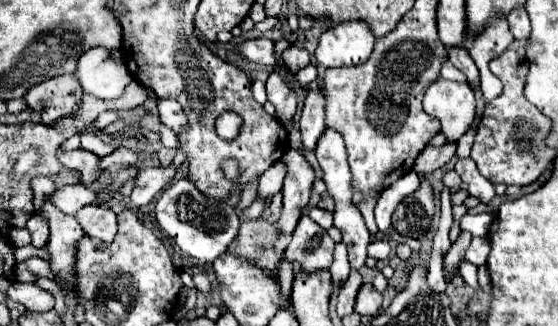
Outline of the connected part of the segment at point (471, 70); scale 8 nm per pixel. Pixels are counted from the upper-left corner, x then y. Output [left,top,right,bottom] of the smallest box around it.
[448,48,480,90]

